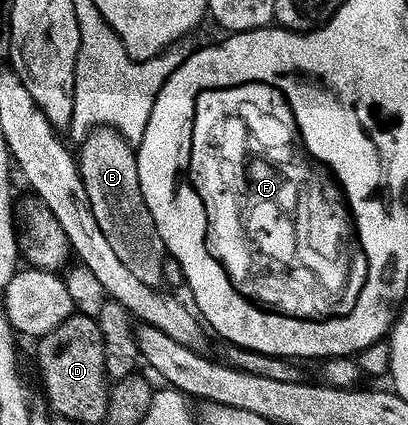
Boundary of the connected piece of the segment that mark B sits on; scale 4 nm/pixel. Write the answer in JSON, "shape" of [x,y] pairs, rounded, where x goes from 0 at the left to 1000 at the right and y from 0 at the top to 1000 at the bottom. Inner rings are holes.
{"shape":[[[265,296],[225,299],[203,318],[199,334],[206,336],[196,344],[196,362],[191,353],[196,421],[221,471],[221,499],[230,499],[240,536],[250,536],[250,555],[260,555],[272,588],[333,656],[348,659],[348,668],[390,675],[407,591],[397,555],[387,555],[387,536],[368,508],[368,489],[358,489],[358,471],[348,461],[331,351],[289,308]]]}

